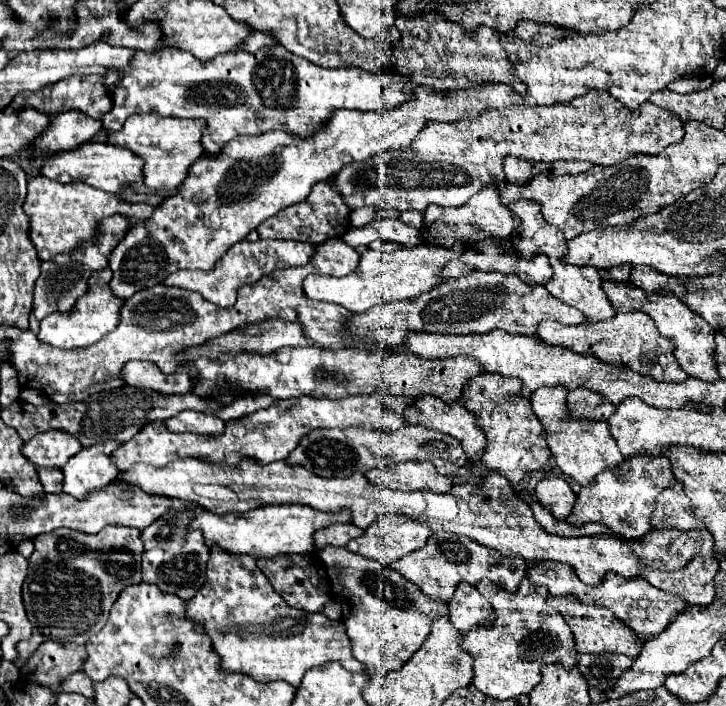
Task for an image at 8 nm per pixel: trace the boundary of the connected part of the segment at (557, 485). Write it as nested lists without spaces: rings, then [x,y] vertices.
[[[552,477],[552,479],[542,479],[536,485],[536,499],[554,515],[554,519],[566,521],[566,515],[570,515],[576,495],[564,479]]]

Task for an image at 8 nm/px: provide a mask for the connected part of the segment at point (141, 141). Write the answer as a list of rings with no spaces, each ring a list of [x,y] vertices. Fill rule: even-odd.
[[[132,115],[120,131],[106,131],[106,143],[116,147],[126,147],[144,161],[142,177],[148,189],[156,191],[174,191],[186,177],[188,167],[202,155],[200,135],[204,121],[202,119],[178,119],[178,117],[160,117],[160,115]]]

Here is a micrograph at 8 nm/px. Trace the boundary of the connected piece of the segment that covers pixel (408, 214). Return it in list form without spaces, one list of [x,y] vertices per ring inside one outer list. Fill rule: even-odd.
[[[404,211],[404,213],[400,215],[400,221],[404,221],[406,225],[412,225],[412,227],[416,227],[416,229],[422,227],[422,219],[424,219],[424,215],[422,215],[420,211]]]

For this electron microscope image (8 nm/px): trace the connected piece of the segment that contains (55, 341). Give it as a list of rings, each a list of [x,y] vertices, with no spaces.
[[[110,269],[94,273],[90,277],[88,293],[78,299],[78,303],[74,305],[74,311],[70,311],[70,315],[48,315],[48,319],[40,321],[38,339],[42,343],[48,343],[58,349],[78,349],[78,347],[90,347],[90,345],[98,343],[98,339],[102,339],[104,335],[114,331],[114,327],[118,327],[120,309],[122,309],[124,299],[118,299],[116,295],[112,295],[110,279],[112,279]]]

